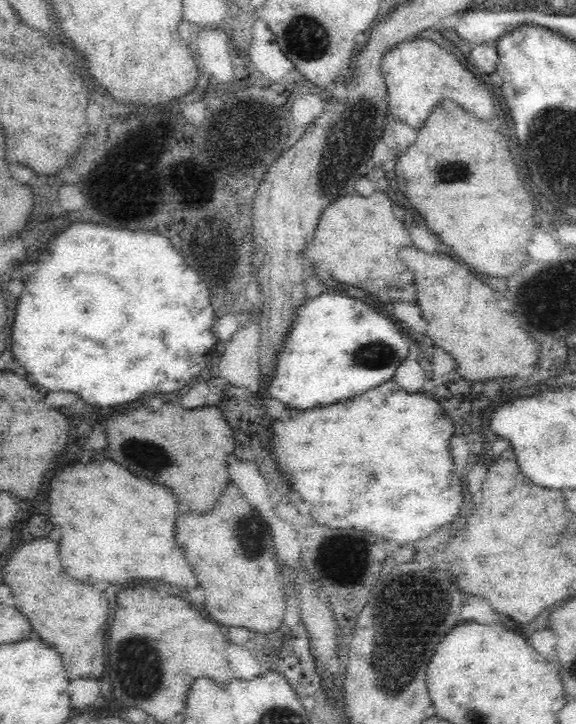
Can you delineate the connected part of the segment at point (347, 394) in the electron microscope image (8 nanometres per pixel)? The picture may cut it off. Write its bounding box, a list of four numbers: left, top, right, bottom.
[263,292,410,409]

